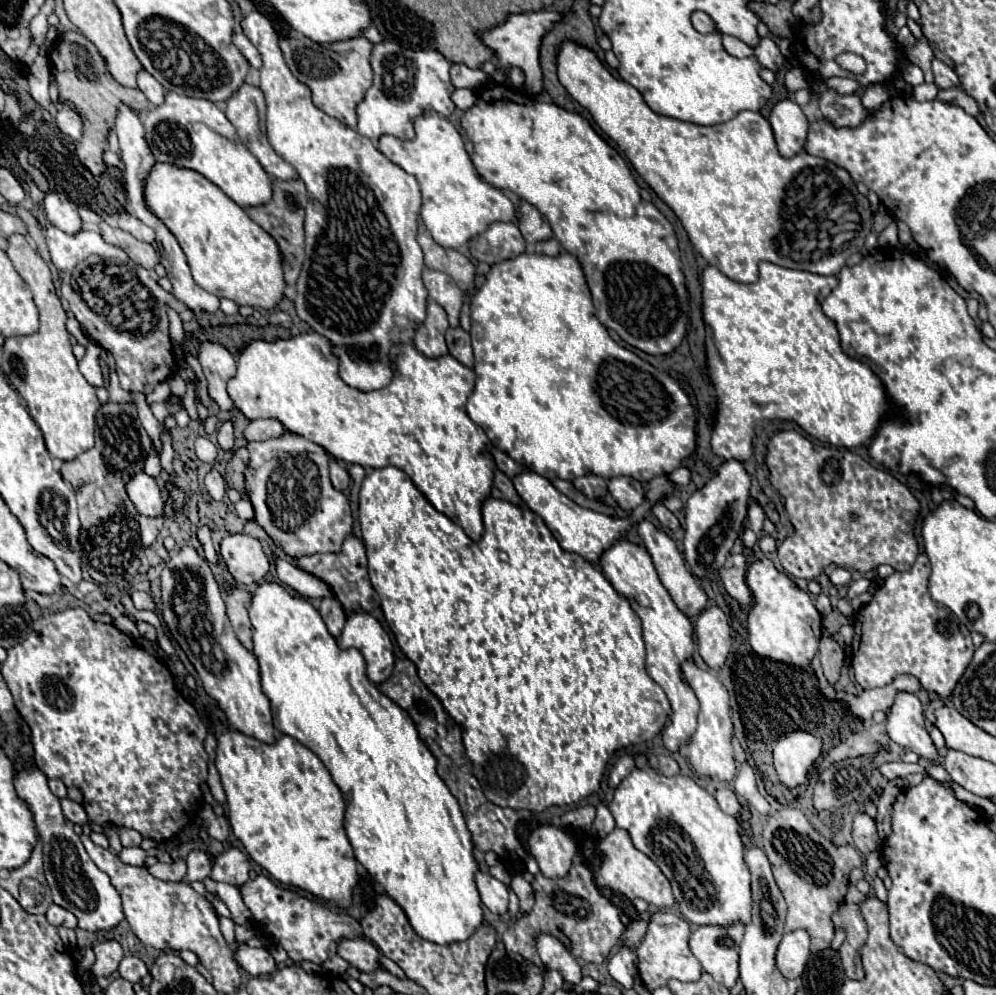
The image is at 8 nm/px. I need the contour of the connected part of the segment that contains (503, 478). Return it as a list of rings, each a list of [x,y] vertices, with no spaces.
[[[496,470],[496,474],[494,474],[492,498],[500,498],[500,500],[508,500],[508,502],[512,502],[512,504],[516,504],[516,506],[524,506],[524,502],[522,502],[522,498],[518,496],[512,480],[510,480],[504,472],[500,472],[500,470]]]

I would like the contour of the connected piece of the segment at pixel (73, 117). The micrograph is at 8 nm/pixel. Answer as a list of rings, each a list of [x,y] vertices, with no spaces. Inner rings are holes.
[[[70,106],[58,108],[56,122],[58,122],[58,128],[64,134],[68,134],[74,140],[80,140],[80,136],[82,136],[82,118],[80,118],[80,114],[76,110],[72,110]]]

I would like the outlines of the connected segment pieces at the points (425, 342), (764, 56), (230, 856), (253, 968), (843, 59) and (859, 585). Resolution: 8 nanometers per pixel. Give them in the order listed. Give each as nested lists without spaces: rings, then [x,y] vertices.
[[[430,300],[428,302],[428,316],[426,316],[424,324],[418,328],[416,338],[414,338],[416,350],[428,358],[448,354],[448,348],[444,342],[446,330],[448,330],[448,318],[446,318],[444,308],[438,306],[434,300]]]
[[[768,36],[760,40],[760,44],[754,48],[754,54],[756,54],[758,62],[760,62],[764,68],[772,70],[772,72],[778,72],[780,66],[784,64],[784,58],[782,58],[778,46],[776,46]]]
[[[228,848],[220,856],[216,856],[210,878],[214,882],[228,882],[234,886],[242,886],[248,880],[248,870],[250,870],[248,858],[240,850]]]
[[[236,942],[240,948],[236,950],[234,958],[236,962],[252,976],[264,976],[270,974],[276,968],[276,962],[272,960],[270,952],[266,948],[252,948],[244,942]]]
[[[843,53],[836,56],[836,62],[845,70],[855,74],[862,75],[866,70],[865,61],[853,53]]]
[[[860,578],[860,580],[854,580],[850,586],[848,586],[848,592],[846,592],[846,598],[848,600],[852,600],[852,598],[856,598],[856,596],[860,596],[862,592],[866,592],[868,590],[868,586],[870,586],[870,580],[866,580],[866,578]]]

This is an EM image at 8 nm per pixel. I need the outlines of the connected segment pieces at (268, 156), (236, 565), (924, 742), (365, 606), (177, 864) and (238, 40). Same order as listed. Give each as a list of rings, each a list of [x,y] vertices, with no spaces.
[[[244,84],[228,102],[226,102],[226,118],[234,124],[240,140],[244,142],[244,146],[258,158],[258,162],[262,164],[262,168],[272,176],[272,178],[278,178],[278,180],[294,180],[298,178],[298,172],[294,166],[290,166],[286,160],[282,160],[274,150],[272,146],[268,144],[268,138],[266,138],[266,104],[264,104],[264,94],[260,88],[254,88],[250,84]]]
[[[230,534],[222,538],[218,552],[234,580],[244,586],[258,584],[270,568],[262,544],[246,534]]]
[[[900,692],[896,696],[894,706],[888,710],[886,728],[888,728],[888,736],[896,744],[916,752],[920,758],[928,762],[938,764],[940,754],[924,726],[924,710],[914,694]]]
[[[354,534],[344,538],[344,544],[342,544],[340,552],[300,556],[300,558],[294,560],[294,564],[298,568],[302,568],[304,572],[308,572],[308,574],[320,578],[322,582],[326,582],[330,586],[330,590],[334,592],[336,600],[348,612],[372,612],[372,610],[376,610],[380,606],[380,596],[374,590],[374,586],[370,584],[368,570],[366,570],[366,548],[364,548],[364,542],[362,542],[362,538],[358,538]]]
[[[178,858],[174,860],[172,864],[162,864],[162,862],[156,862],[154,866],[148,868],[156,878],[160,880],[184,880],[186,876],[186,860],[184,858]]]
[[[236,32],[236,34],[232,36],[232,40],[234,40],[234,44],[238,46],[238,50],[244,54],[244,58],[252,64],[252,68],[260,68],[260,66],[262,66],[262,58],[260,58],[256,46],[254,46],[242,32]]]

